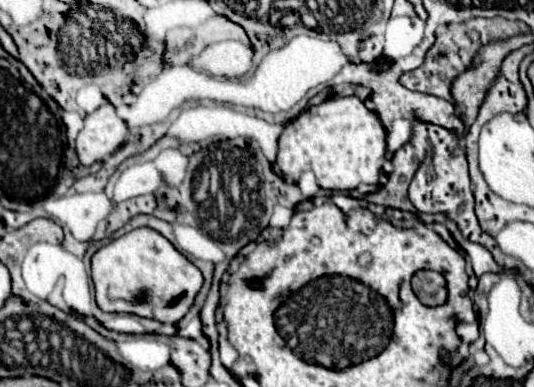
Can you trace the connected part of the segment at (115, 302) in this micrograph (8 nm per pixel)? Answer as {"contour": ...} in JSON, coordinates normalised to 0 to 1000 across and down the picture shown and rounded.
{"contour":[[[279,587],[249,592],[174,654],[170,716],[189,804],[245,809],[320,840],[354,804],[380,736],[376,700],[346,659],[339,659],[320,623]]]}

